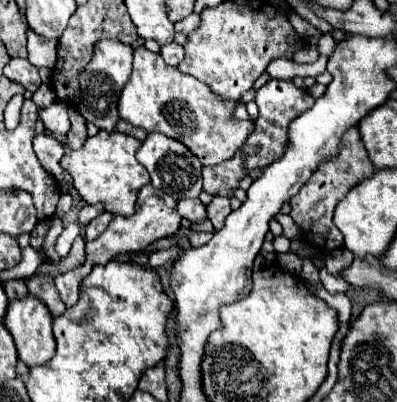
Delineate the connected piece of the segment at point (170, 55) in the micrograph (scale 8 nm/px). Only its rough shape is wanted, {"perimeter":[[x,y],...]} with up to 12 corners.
{"perimeter":[[177,43],[161,47],[167,65],[177,65],[185,51]]}

